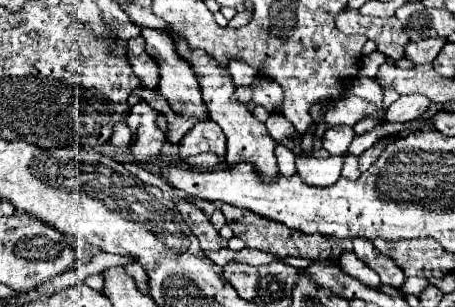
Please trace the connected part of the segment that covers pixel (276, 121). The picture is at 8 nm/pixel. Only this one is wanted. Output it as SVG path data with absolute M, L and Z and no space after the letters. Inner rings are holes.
M269 115L269 119L265 121L265 127L267 127L267 131L271 133L271 137L279 143L279 141L283 141L283 139L287 139L287 135L291 135L291 131L295 131L293 127L291 127L291 123L287 123L287 119L283 119L283 115Z

